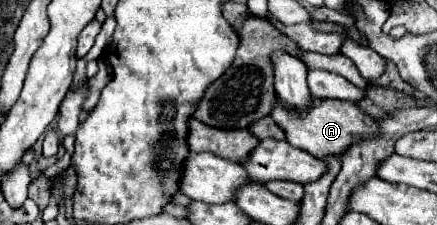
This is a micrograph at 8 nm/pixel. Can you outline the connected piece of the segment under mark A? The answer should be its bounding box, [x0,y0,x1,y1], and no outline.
[271,96,377,158]

